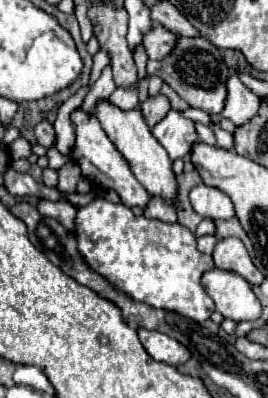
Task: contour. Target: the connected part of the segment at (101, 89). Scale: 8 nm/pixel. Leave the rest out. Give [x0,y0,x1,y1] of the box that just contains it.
[79,66,115,114]

